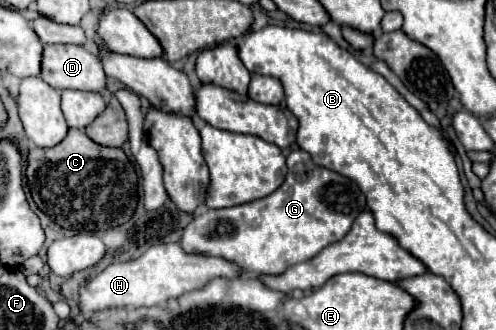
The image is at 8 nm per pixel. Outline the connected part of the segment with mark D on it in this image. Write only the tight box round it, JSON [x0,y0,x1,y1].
[39,44,107,96]

